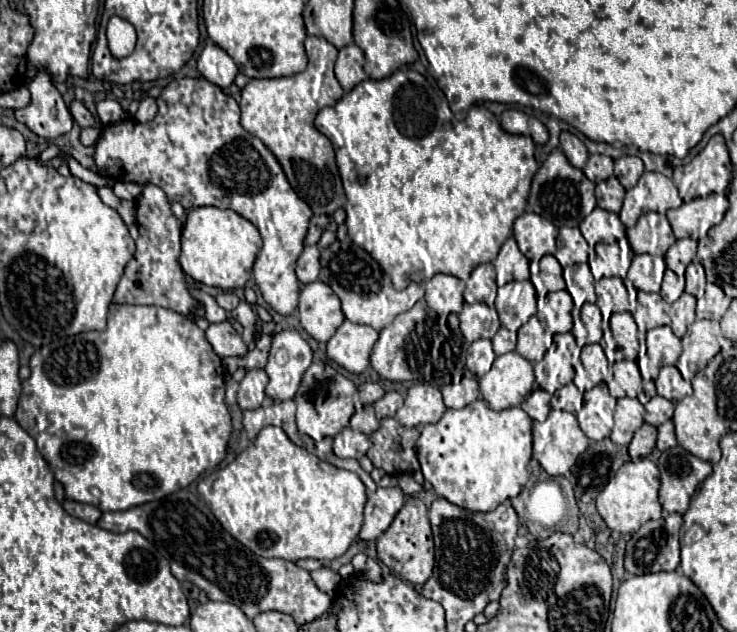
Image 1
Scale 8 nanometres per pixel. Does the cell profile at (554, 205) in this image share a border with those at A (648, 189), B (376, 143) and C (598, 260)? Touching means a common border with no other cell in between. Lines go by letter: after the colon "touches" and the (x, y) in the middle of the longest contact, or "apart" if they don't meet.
A: apart
B: touches (530, 185)
C: apart

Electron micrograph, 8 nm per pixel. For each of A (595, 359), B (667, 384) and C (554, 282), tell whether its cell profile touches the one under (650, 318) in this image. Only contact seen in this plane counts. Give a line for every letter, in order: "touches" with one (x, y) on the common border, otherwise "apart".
A: apart
B: apart
C: apart

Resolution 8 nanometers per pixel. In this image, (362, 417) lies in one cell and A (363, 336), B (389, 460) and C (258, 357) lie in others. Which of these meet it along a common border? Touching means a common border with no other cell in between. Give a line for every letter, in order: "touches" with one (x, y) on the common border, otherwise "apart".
A: apart
B: touches (378, 426)
C: apart

